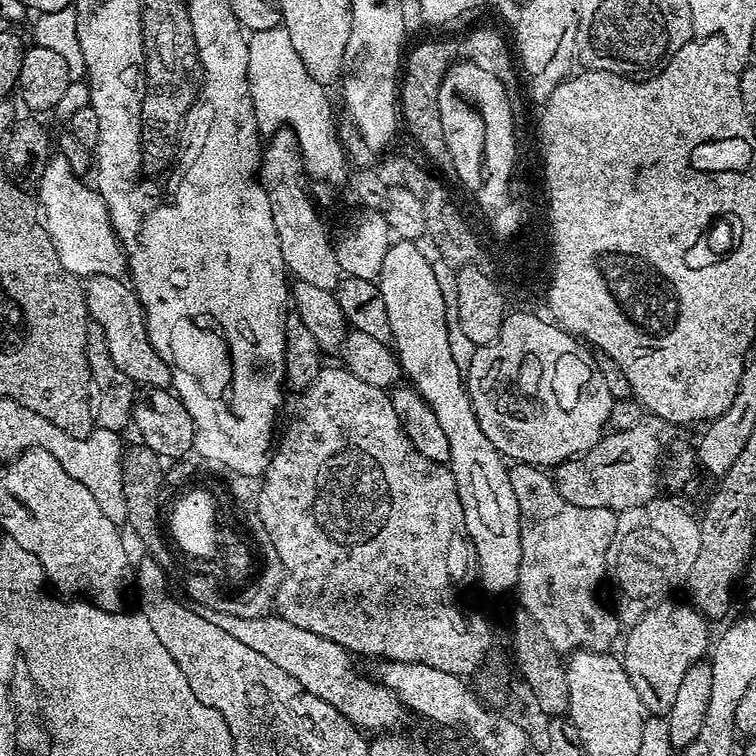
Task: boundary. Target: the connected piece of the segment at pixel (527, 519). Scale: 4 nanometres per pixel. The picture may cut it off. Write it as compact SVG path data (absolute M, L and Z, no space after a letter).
M519 462L513 463L508 469L514 498L518 498L522 534L522 562L518 566L518 582L514 589L515 595L520 595L519 607L530 614L534 622L538 622L550 646L554 646L561 654L571 654L577 650L602 652L611 649L616 635L617 640L621 635L622 625L611 607L604 608L600 587L604 584L604 576L606 580L610 572L608 547L616 533L617 513L609 508L587 508L566 502L566 498L558 494L555 479L544 472L547 471L543 467Z

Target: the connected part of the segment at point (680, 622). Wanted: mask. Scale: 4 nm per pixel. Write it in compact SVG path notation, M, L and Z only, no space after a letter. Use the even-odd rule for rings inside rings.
M664 598L640 612L640 621L627 629L622 663L630 686L642 698L645 709L652 714L667 714L677 697L682 676L701 659L699 644L707 645L709 621L691 603L675 604Z

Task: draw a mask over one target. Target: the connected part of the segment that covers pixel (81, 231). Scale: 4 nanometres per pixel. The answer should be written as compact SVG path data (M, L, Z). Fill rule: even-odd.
M63 158L49 159L48 165L42 170L38 185L38 207L42 213L42 223L48 229L48 236L56 247L58 258L67 272L76 278L87 278L106 274L107 276L123 277L126 272L126 257L120 240L106 210L106 202L100 197L91 183L85 182L81 177L70 170L70 162Z

